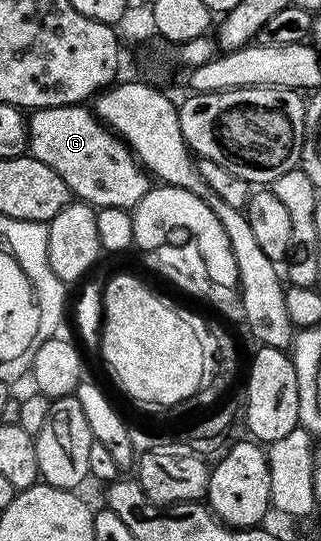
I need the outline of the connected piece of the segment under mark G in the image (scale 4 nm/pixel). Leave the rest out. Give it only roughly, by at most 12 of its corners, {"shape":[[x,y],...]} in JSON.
{"shape":[[87,105],[44,106],[28,154],[79,201],[131,211],[150,175]]}

